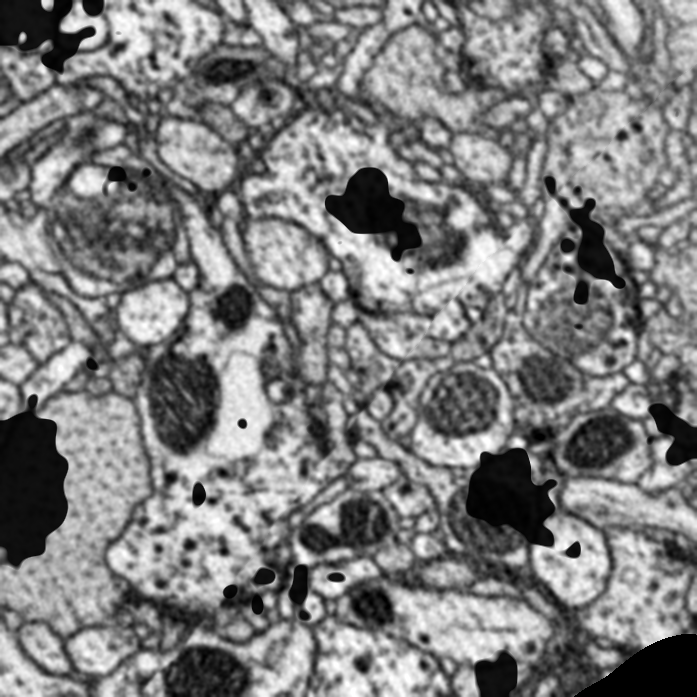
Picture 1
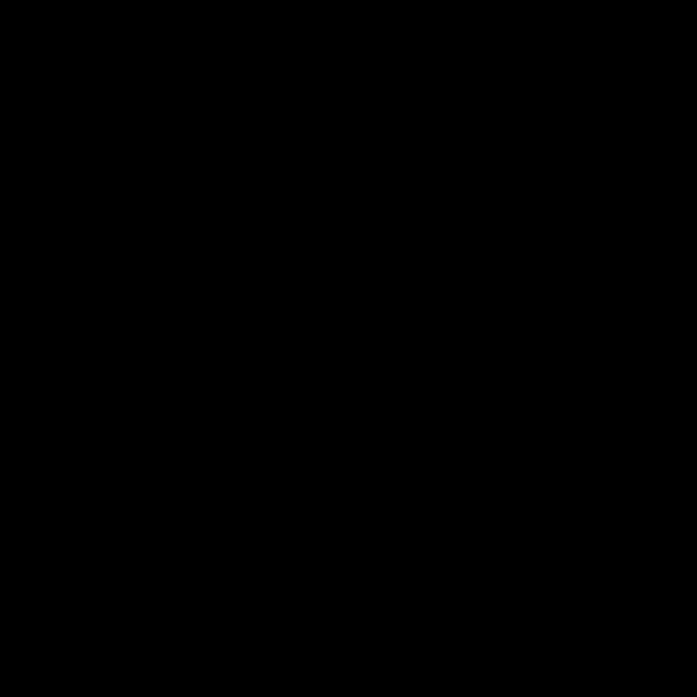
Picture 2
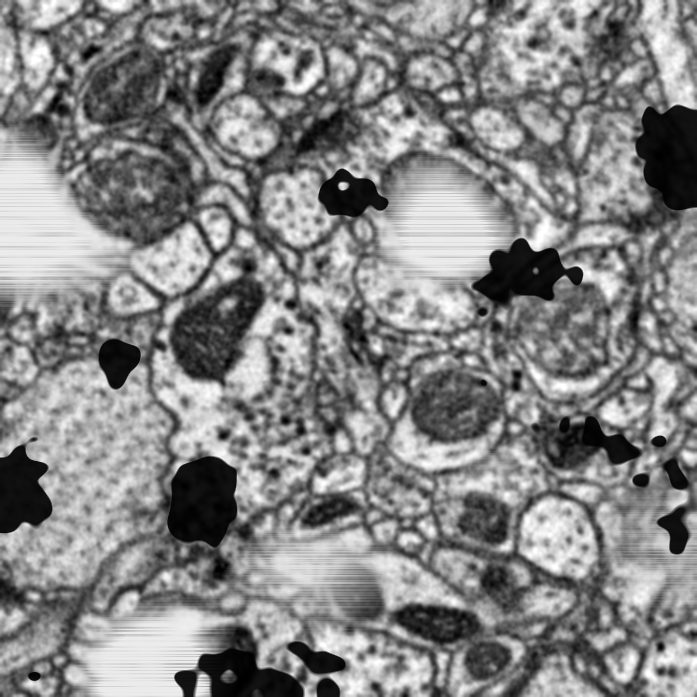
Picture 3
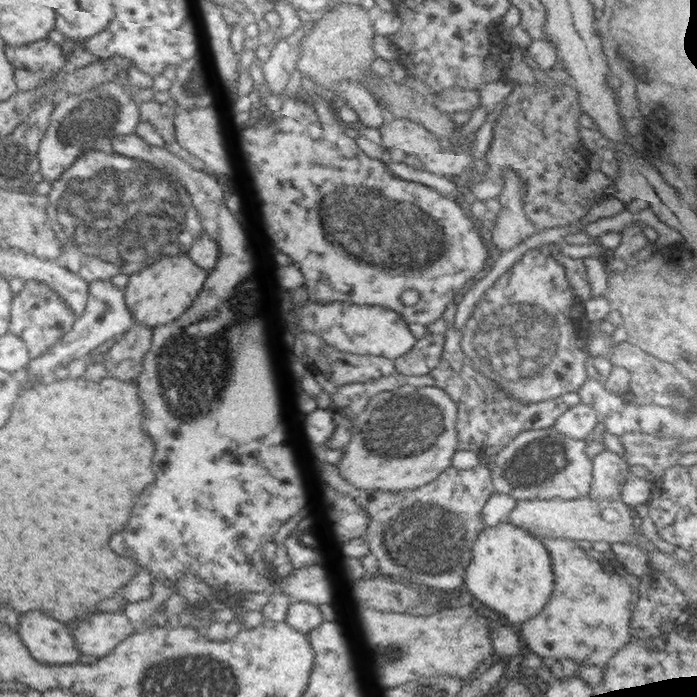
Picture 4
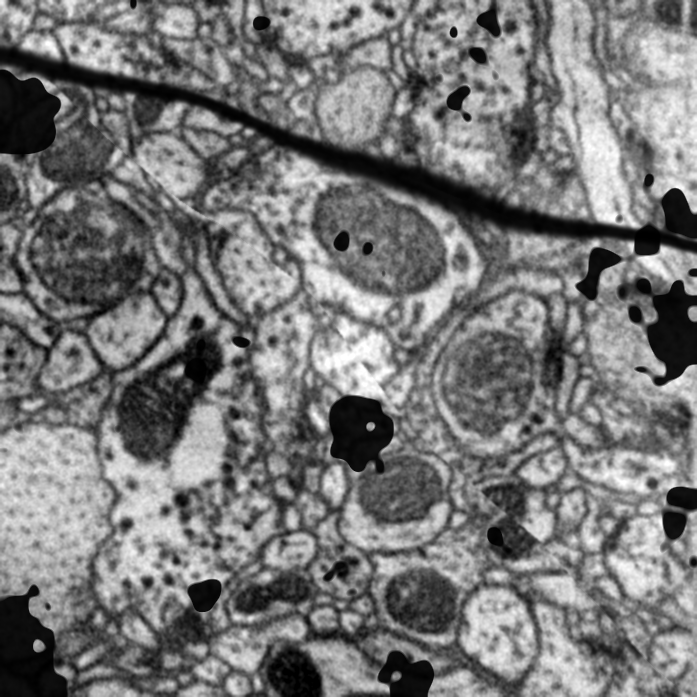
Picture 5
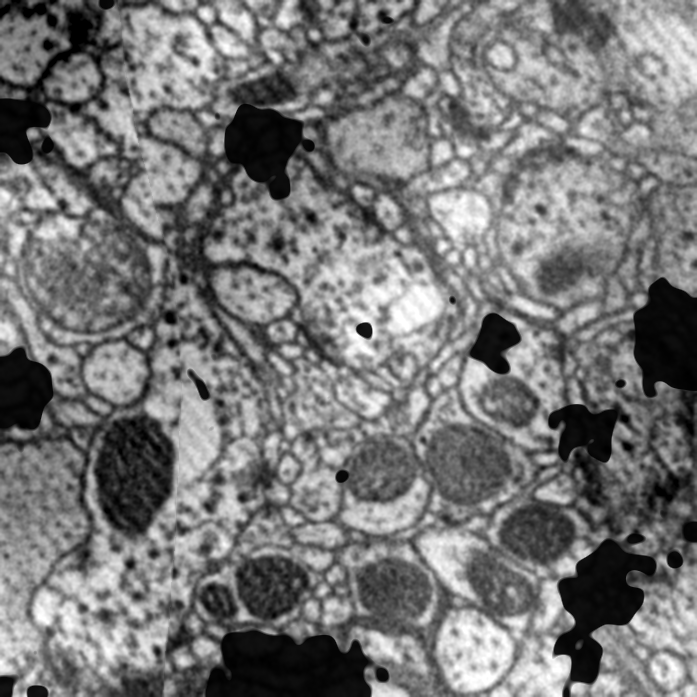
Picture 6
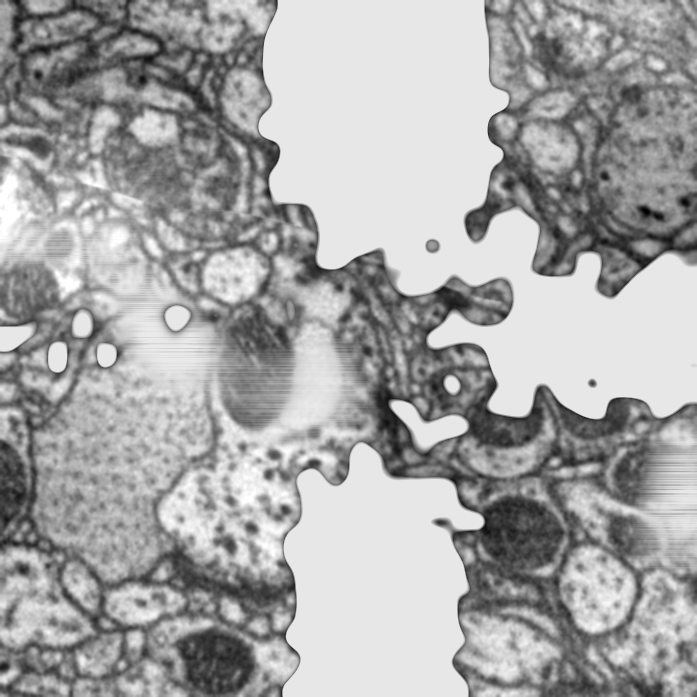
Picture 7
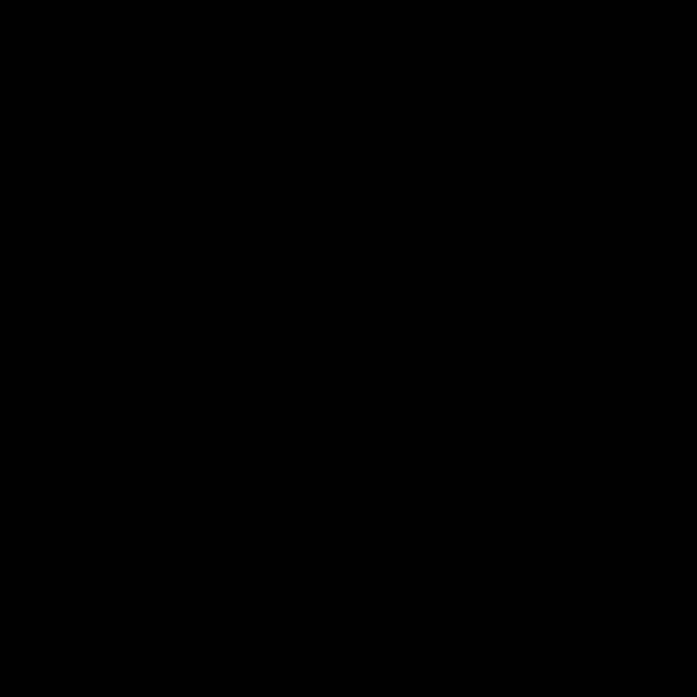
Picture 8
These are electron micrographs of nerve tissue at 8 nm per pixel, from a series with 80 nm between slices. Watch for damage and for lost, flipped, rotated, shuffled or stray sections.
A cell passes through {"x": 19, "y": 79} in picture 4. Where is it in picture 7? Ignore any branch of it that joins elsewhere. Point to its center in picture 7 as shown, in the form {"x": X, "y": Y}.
{"x": 110, "y": 4}

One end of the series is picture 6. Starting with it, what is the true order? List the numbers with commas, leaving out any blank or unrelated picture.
6, 7, 1, 4, 5, 3

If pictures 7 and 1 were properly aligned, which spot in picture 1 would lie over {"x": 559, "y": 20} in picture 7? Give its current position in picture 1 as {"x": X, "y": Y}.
{"x": 482, "y": 33}

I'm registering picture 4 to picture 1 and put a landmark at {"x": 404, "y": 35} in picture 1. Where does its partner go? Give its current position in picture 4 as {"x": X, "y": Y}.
{"x": 339, "y": 22}

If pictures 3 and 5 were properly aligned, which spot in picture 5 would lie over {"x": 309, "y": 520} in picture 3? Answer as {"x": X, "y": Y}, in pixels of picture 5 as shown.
{"x": 249, "y": 600}

